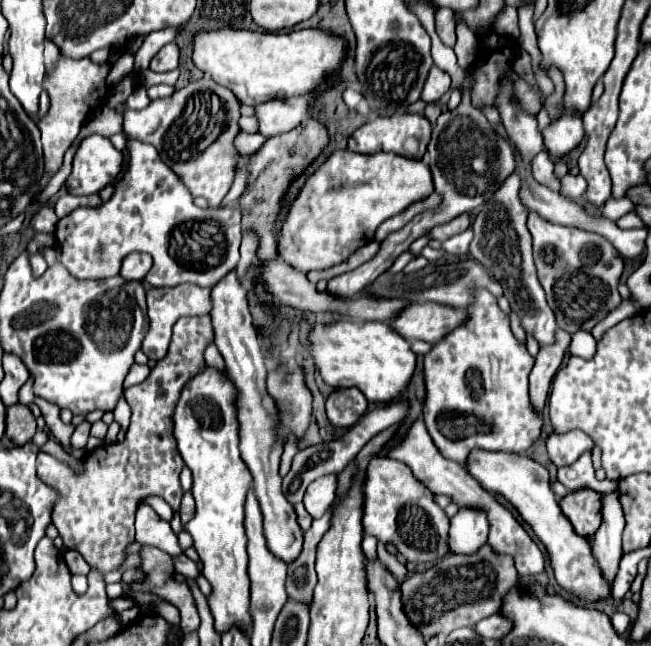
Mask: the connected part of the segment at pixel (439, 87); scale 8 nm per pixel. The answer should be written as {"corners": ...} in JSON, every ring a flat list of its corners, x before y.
{"corners":[[432,66,430,74,428,74,428,80,424,84,424,90,422,90,422,100,424,102,436,102,450,90,450,86,452,86,450,74]]}

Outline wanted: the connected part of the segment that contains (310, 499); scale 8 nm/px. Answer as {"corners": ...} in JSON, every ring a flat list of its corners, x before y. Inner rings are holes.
{"corners":[[324,476,322,480,316,480,308,486,304,496,304,508,308,508,308,514,314,520,322,518,322,514,332,506,334,490,336,490,336,476]]}

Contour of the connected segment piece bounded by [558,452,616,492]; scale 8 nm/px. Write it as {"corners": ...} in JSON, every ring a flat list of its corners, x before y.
{"corners":[[584,452,574,464,570,466,560,466,558,468,558,480,568,488,576,490,580,486,588,486,596,492,608,492,610,488,616,488,616,482,600,482,594,476,594,466,592,466,592,454]]}

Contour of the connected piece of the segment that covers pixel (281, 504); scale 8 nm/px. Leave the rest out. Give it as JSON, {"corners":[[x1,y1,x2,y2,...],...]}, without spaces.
{"corners":[[228,272,212,286,212,328,214,328,214,342,224,356,228,376,234,380,238,388,238,420,240,420,240,452,242,460,250,468,254,476,254,494,260,502,264,514,264,534,266,544,274,556,284,562,296,560,302,548,302,530,296,522,296,512,292,504,284,498,280,490,282,478,278,476,278,464,282,448,276,444,276,408,272,408,272,400,264,396,264,376,266,364,260,352,260,344,256,338,256,330,250,316,248,296,242,288,236,272]]}

